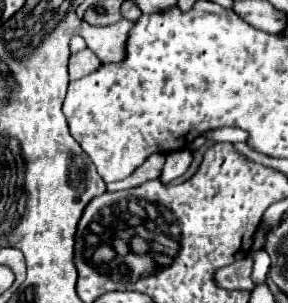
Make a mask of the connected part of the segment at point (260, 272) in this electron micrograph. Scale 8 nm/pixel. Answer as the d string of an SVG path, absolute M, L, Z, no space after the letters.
M259 249L259 251L253 251L251 257L253 257L253 275L251 275L253 283L257 285L257 283L267 281L267 273L269 273L269 265L271 265L269 255L263 249Z

